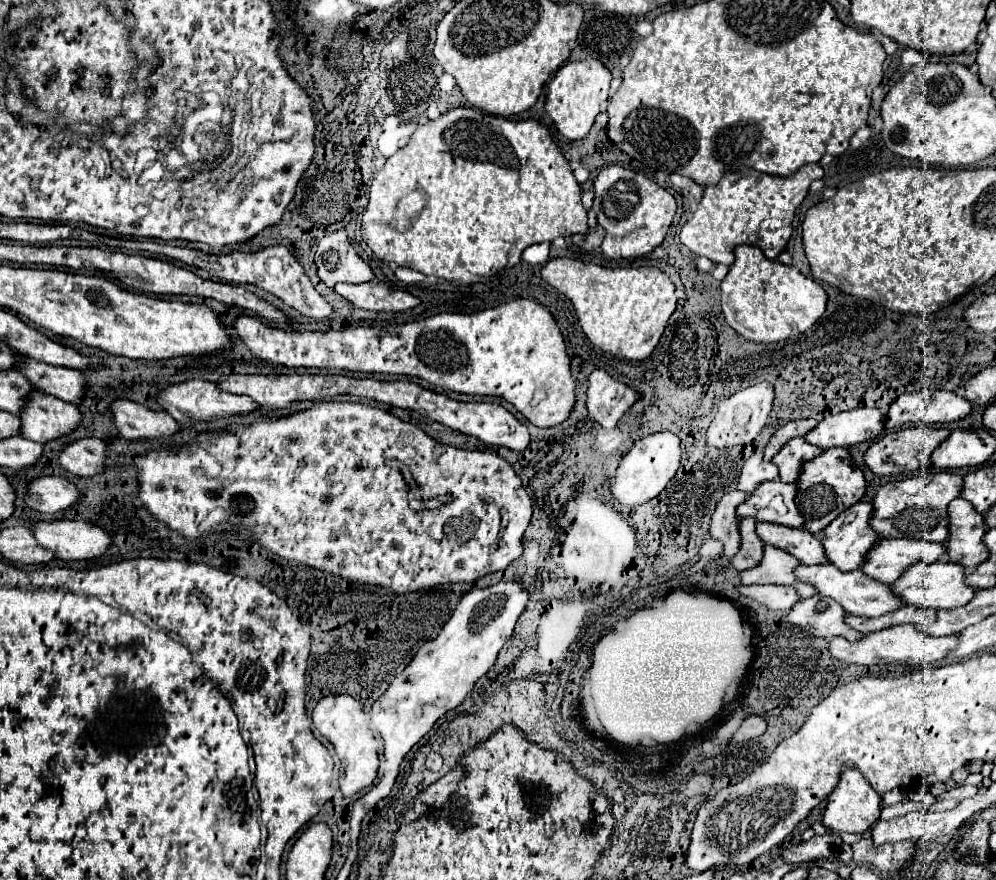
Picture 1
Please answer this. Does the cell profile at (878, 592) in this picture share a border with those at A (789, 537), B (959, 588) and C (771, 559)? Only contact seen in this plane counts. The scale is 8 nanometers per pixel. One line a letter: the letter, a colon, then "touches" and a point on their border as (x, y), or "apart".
A: touches (814, 564)
B: touches (898, 594)
C: touches (804, 580)

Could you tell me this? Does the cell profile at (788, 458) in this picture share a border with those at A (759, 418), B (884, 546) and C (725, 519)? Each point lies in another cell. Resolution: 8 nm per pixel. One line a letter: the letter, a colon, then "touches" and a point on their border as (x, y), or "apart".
A: apart
B: apart
C: apart

